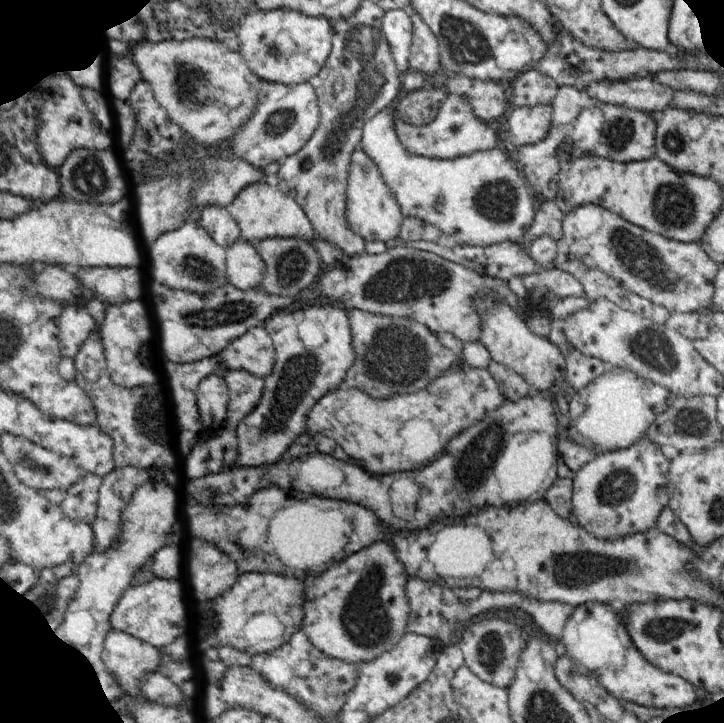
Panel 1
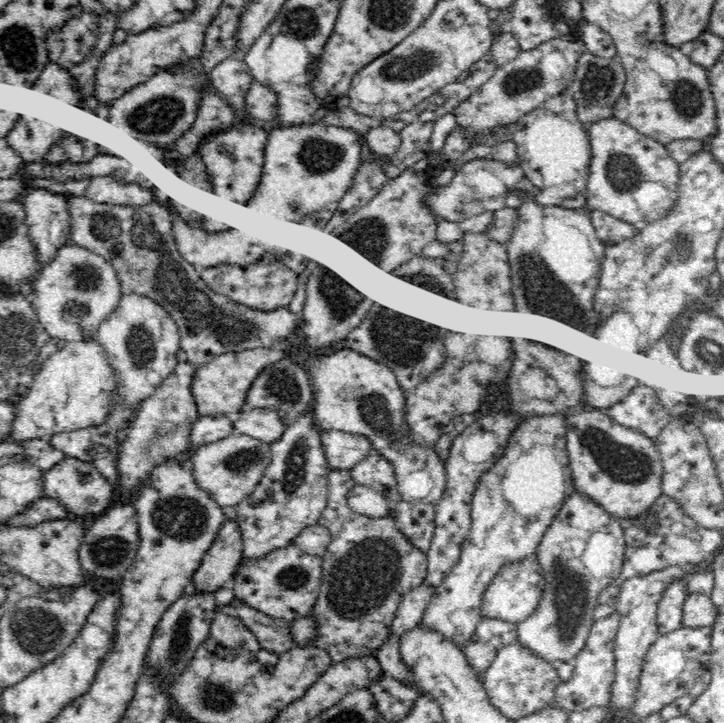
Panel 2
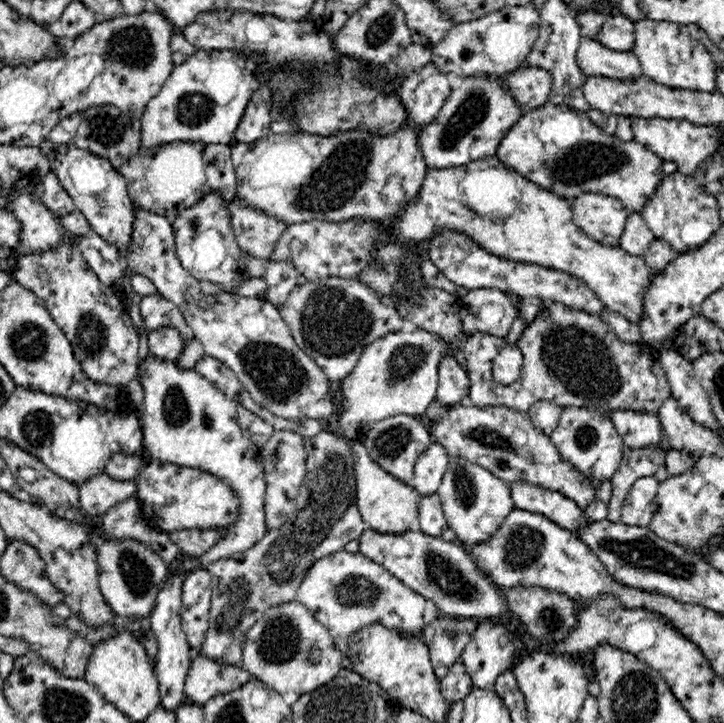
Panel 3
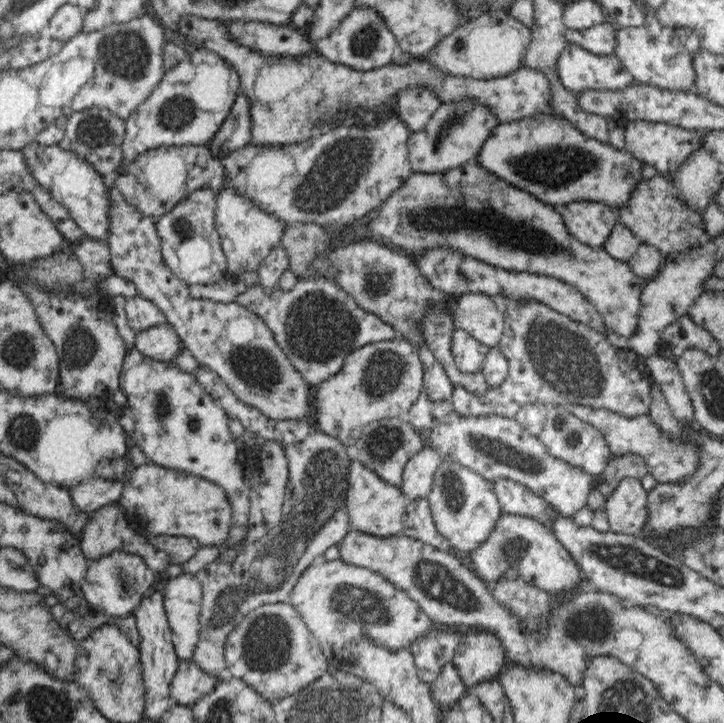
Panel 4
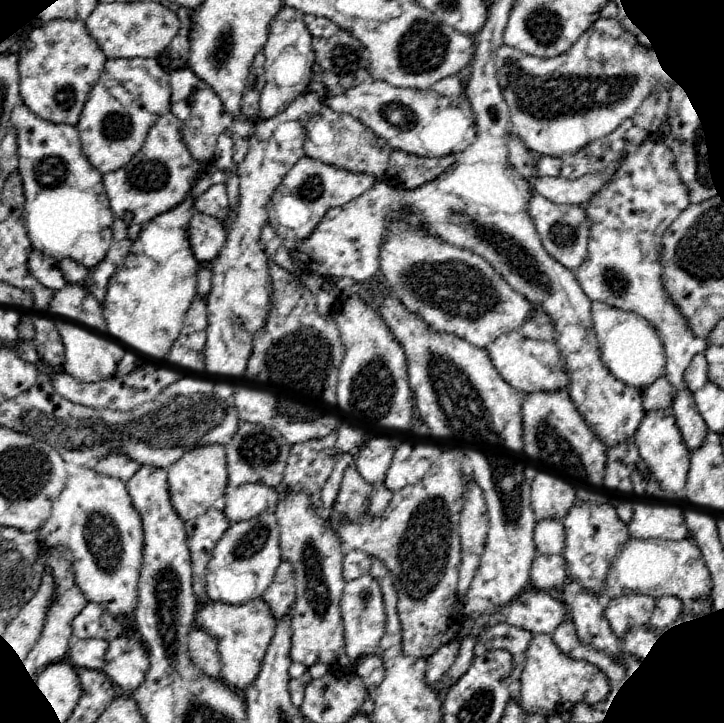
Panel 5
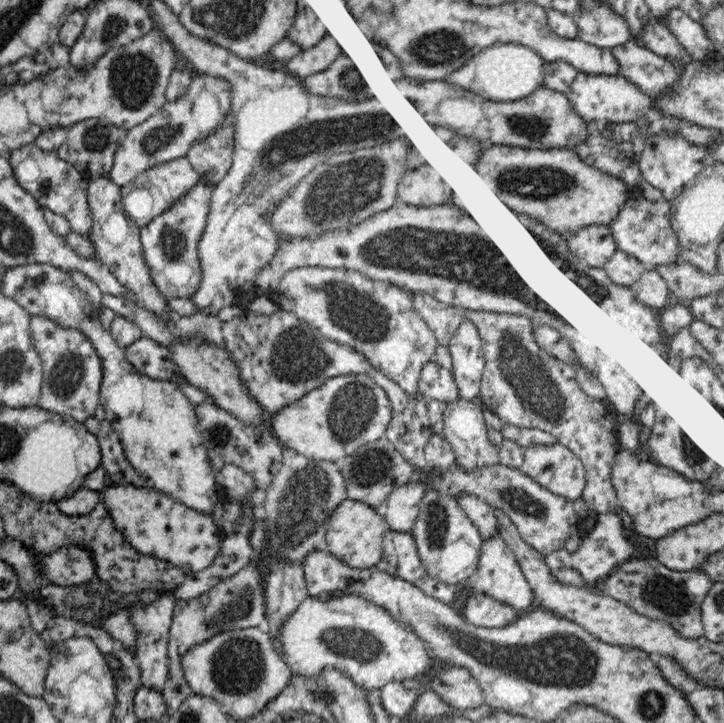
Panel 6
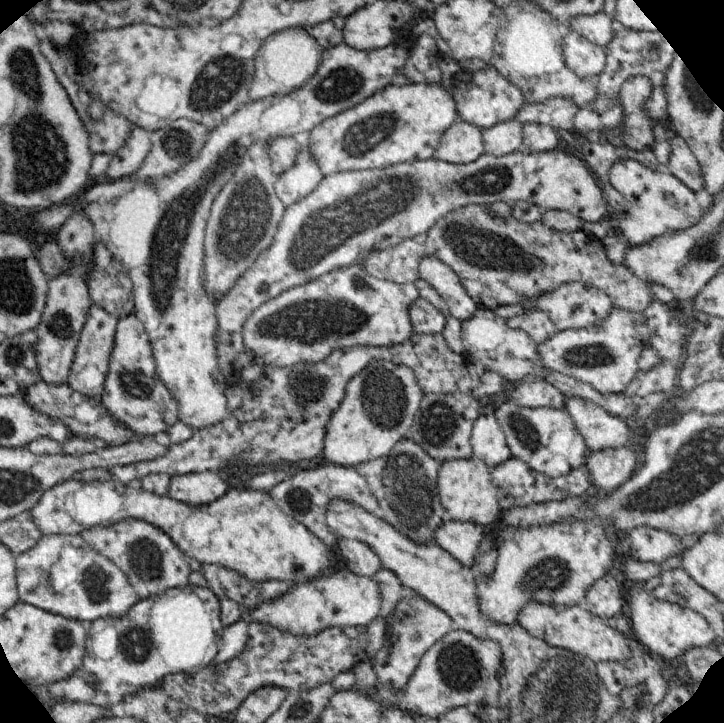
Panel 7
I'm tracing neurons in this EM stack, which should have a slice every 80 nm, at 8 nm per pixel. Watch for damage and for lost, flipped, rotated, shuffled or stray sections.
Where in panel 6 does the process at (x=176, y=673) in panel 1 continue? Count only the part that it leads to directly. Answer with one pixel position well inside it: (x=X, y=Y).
(x=670, y=162)

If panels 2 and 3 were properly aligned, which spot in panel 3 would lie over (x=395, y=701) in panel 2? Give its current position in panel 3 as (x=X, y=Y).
(x=707, y=338)

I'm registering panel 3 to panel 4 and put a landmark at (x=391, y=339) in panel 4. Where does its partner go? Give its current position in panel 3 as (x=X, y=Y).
(x=402, y=335)

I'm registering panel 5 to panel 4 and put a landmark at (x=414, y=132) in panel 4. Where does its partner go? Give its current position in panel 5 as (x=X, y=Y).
(x=520, y=330)

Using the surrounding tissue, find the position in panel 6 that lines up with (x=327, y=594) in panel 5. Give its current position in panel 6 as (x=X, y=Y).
(x=518, y=492)

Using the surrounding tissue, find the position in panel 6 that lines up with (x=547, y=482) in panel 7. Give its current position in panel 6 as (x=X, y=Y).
(x=423, y=577)

